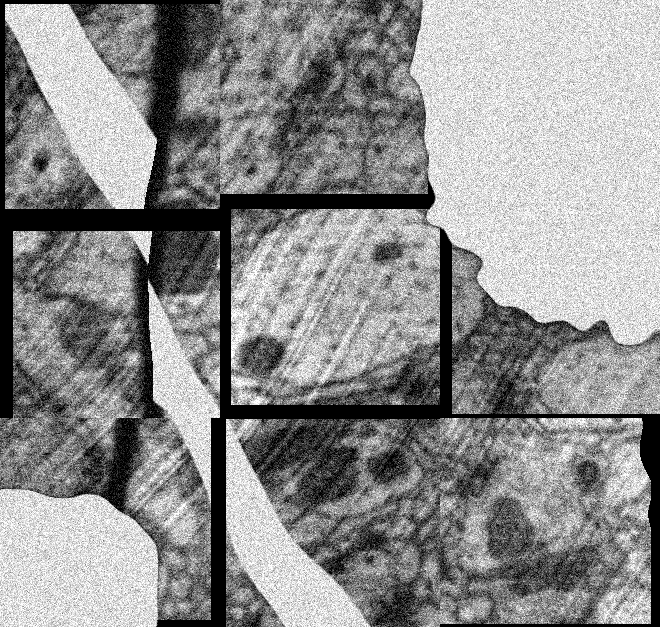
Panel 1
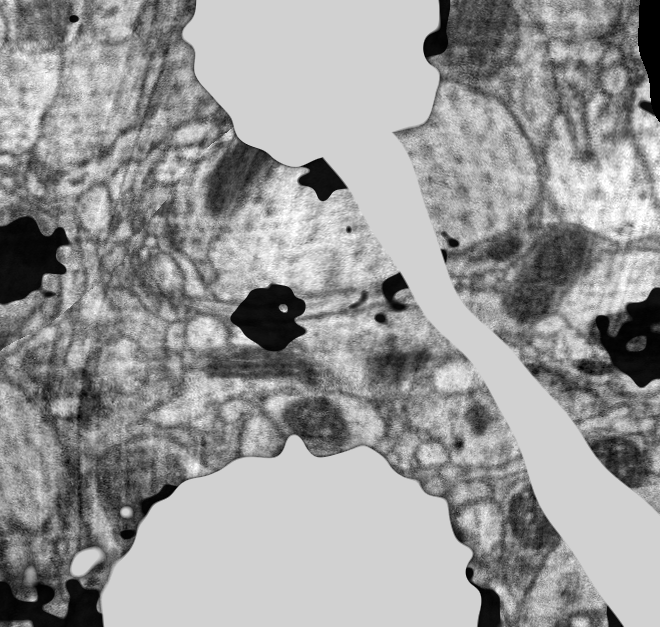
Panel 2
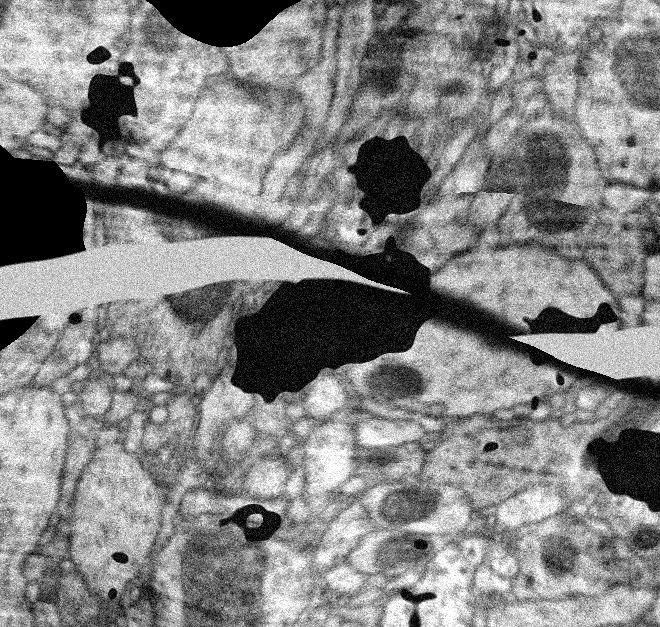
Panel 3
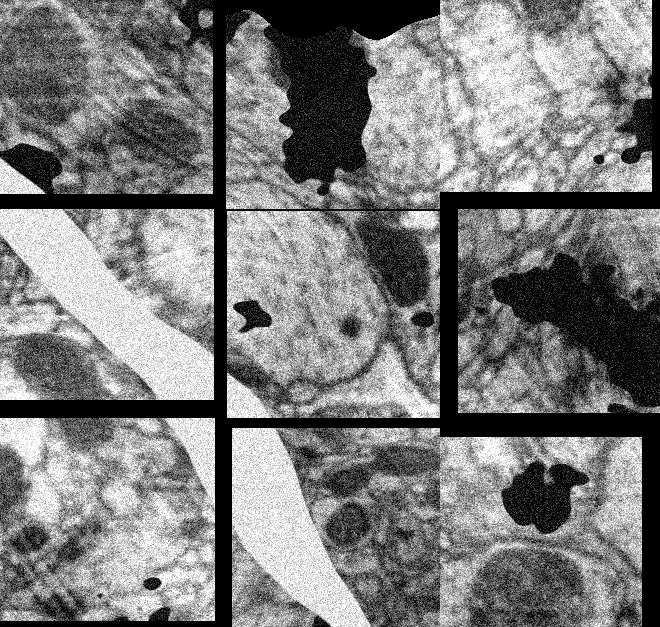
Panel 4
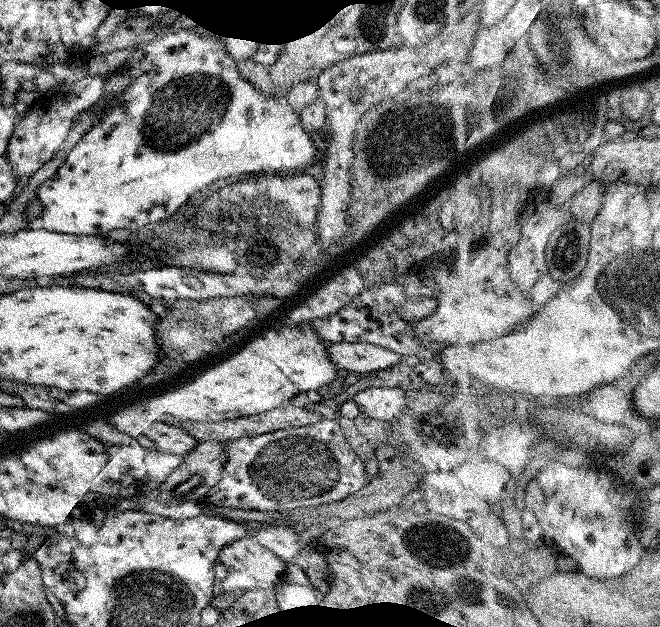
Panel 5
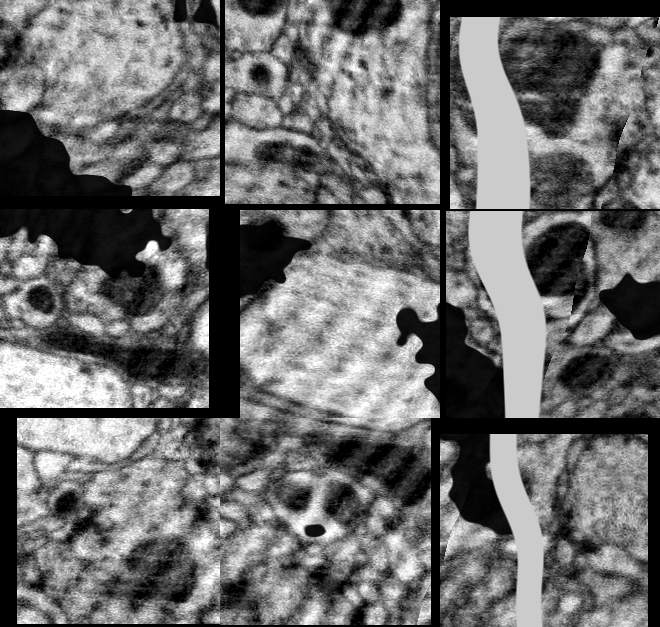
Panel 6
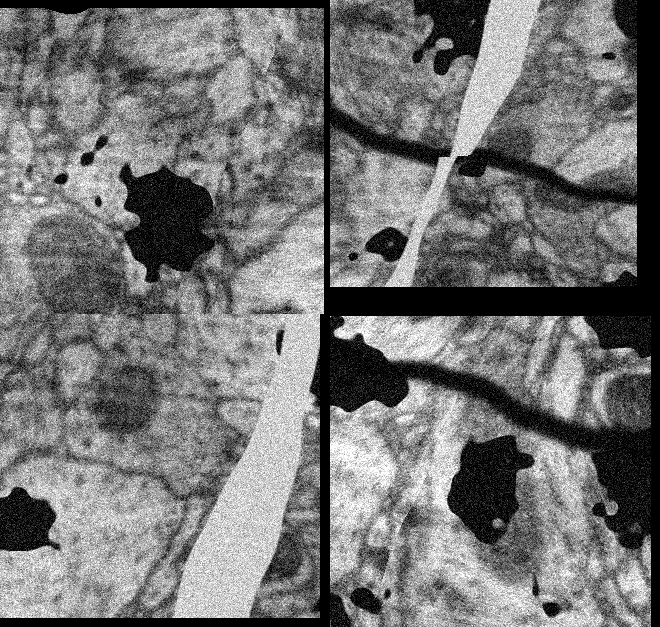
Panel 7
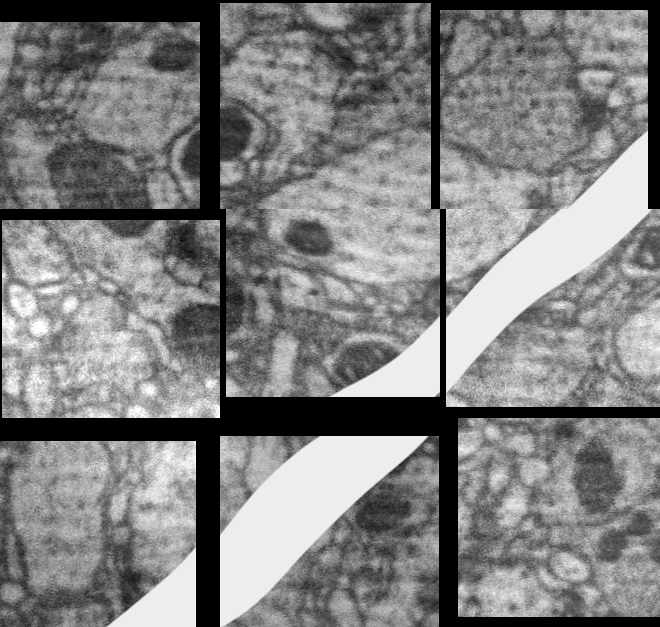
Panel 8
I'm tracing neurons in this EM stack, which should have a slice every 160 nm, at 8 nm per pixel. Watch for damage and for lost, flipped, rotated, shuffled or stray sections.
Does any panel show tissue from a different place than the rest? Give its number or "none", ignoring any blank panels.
5

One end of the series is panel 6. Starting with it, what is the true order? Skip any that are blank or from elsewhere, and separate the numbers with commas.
6, 1, 8, 7, 3, 2, 4

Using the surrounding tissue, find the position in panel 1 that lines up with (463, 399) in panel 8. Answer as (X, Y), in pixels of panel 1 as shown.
(409, 435)

